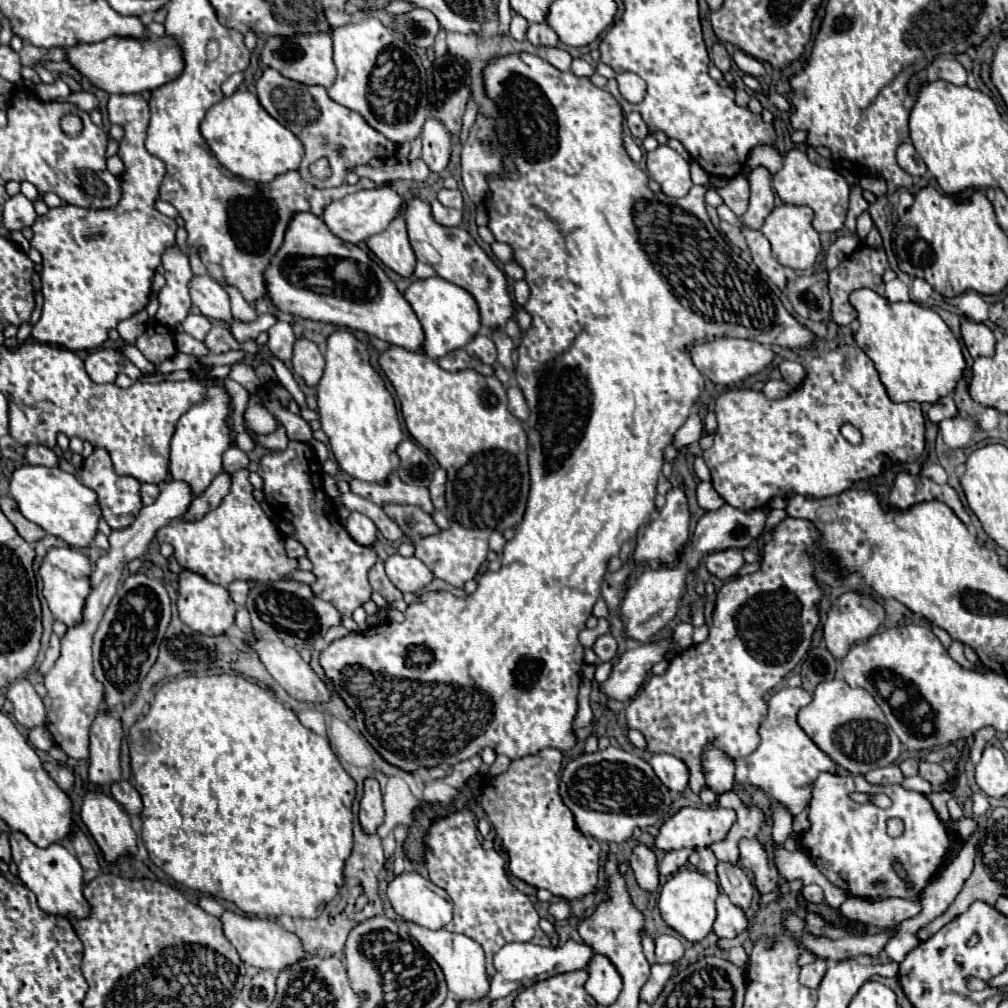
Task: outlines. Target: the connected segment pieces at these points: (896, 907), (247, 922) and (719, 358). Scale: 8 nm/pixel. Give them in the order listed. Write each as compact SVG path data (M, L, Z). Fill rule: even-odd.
M849 896L841 906L839 914L847 920L859 922L863 926L875 926L881 930L895 930L905 918L919 914L921 904L901 898L887 898L881 902L867 902Z
M225 910L221 914L221 924L223 924L225 938L235 946L235 950L241 956L241 960L245 964L249 964L249 966L255 966L255 968L261 968L261 970L279 972L285 966L291 966L293 962L297 962L297 958L305 956L299 938L295 934L283 930L277 922L273 922L269 918L243 916L243 914L235 914L231 910Z
M717 338L711 342L695 344L689 352L691 352L693 364L699 368L699 372L705 378L709 378L713 384L739 382L739 380L763 370L775 356L769 346L763 346L753 340L743 340L743 338Z

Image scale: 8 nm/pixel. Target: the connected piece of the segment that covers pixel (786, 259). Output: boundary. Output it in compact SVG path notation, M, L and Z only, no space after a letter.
M781 204L771 210L771 214L765 218L761 232L771 242L773 256L779 264L789 266L793 270L807 270L815 264L817 254L821 252L821 240L819 234L811 226L813 210L809 206L793 206L793 204Z

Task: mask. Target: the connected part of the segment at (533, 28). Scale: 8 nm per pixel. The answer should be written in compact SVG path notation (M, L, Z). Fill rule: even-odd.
M531 24L529 30L527 30L527 40L535 46L535 48L541 48L541 46L557 46L559 38L557 34L553 34L553 30L549 30L549 26L545 24Z

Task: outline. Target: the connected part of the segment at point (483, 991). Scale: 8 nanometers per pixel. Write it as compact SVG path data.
M401 920L409 934L423 946L425 952L429 952L433 956L433 960L441 966L443 974L445 974L445 980L447 980L447 986L449 990L463 1002L481 1002L487 998L489 994L489 980L487 980L487 974L485 974L485 954L483 954L483 948L463 936L463 934L453 934L453 932L447 932L445 928L441 930L427 930L423 926L417 926L413 922L407 922L407 920Z

